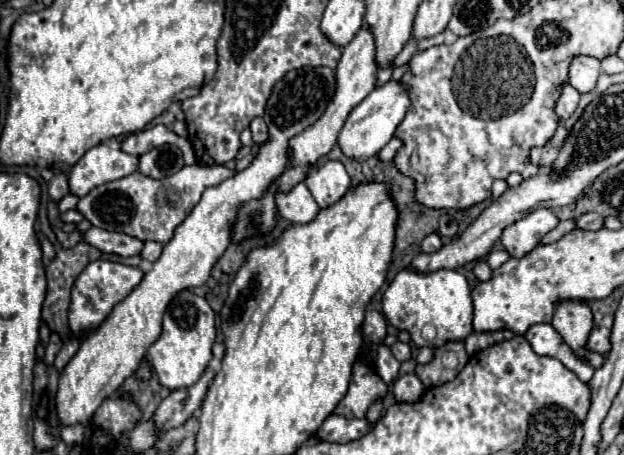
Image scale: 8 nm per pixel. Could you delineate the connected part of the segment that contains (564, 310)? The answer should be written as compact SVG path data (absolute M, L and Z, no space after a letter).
M559 300L555 304L553 328L563 336L573 352L587 358L593 368L599 368L603 364L603 356L585 350L585 342L593 328L593 314L587 300Z

